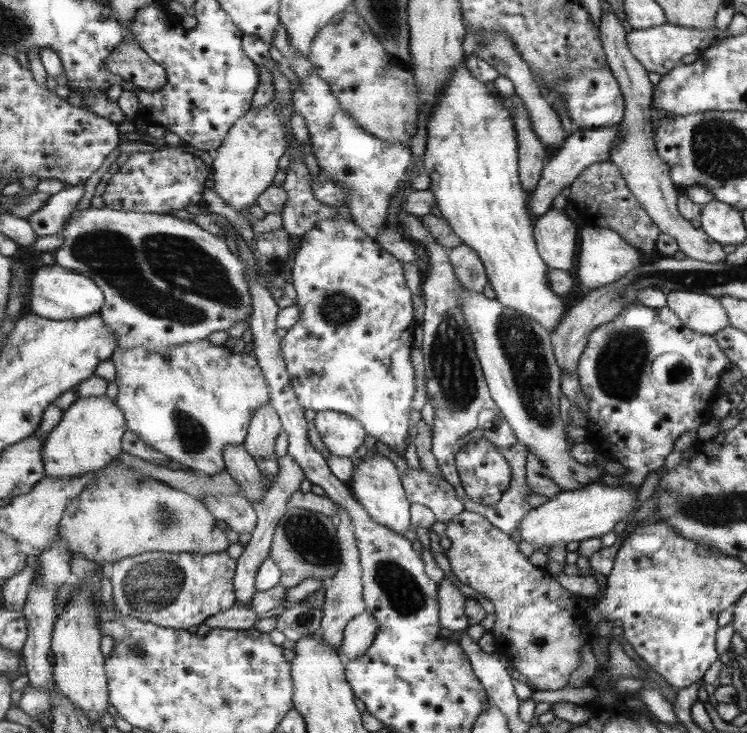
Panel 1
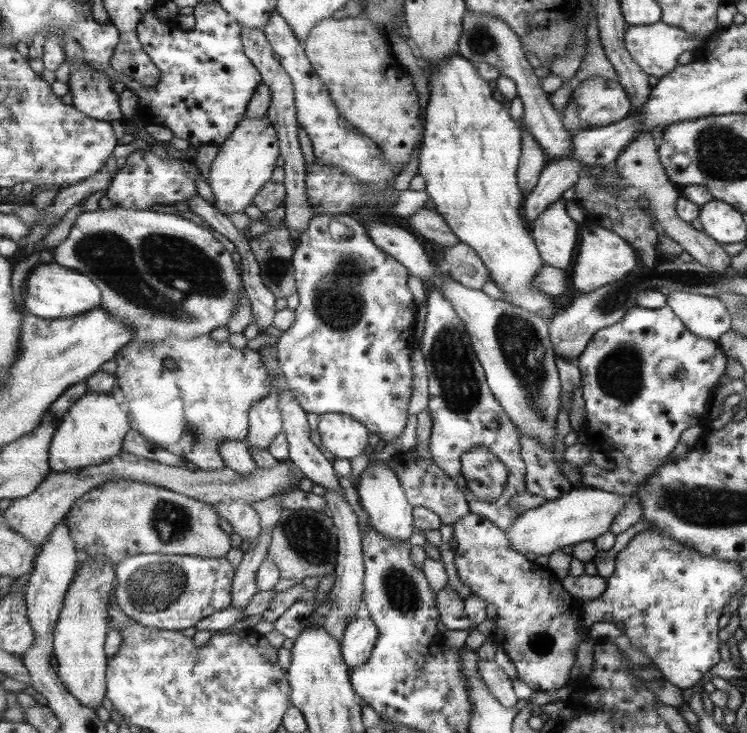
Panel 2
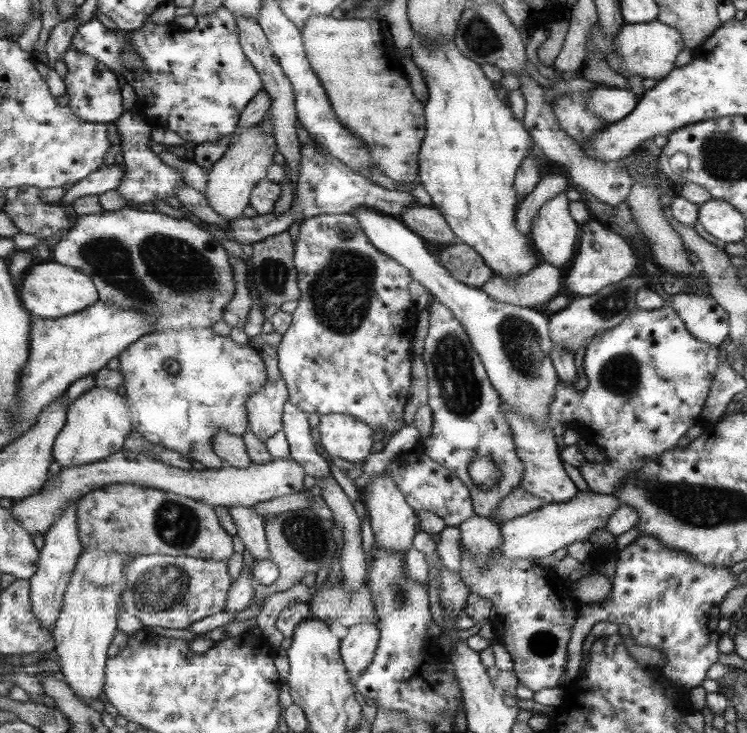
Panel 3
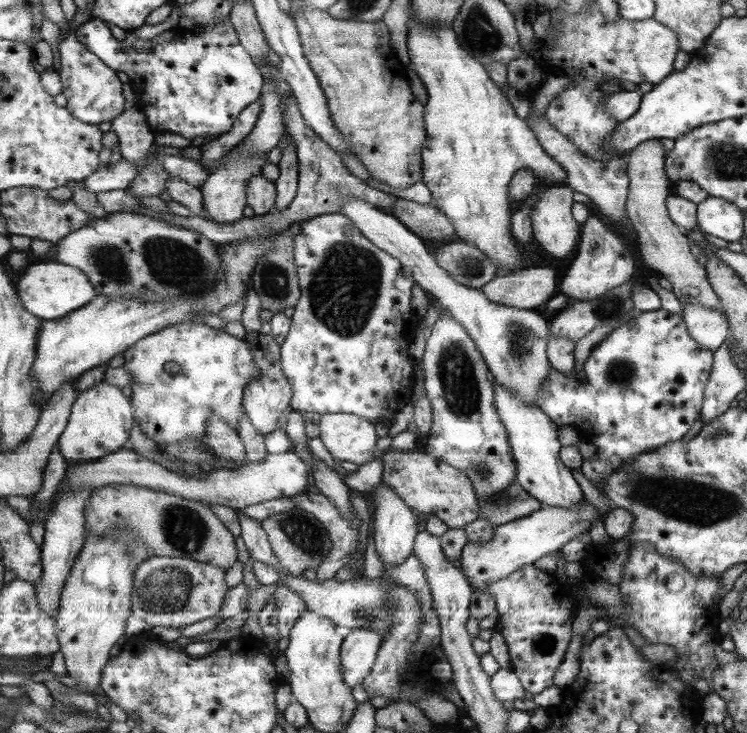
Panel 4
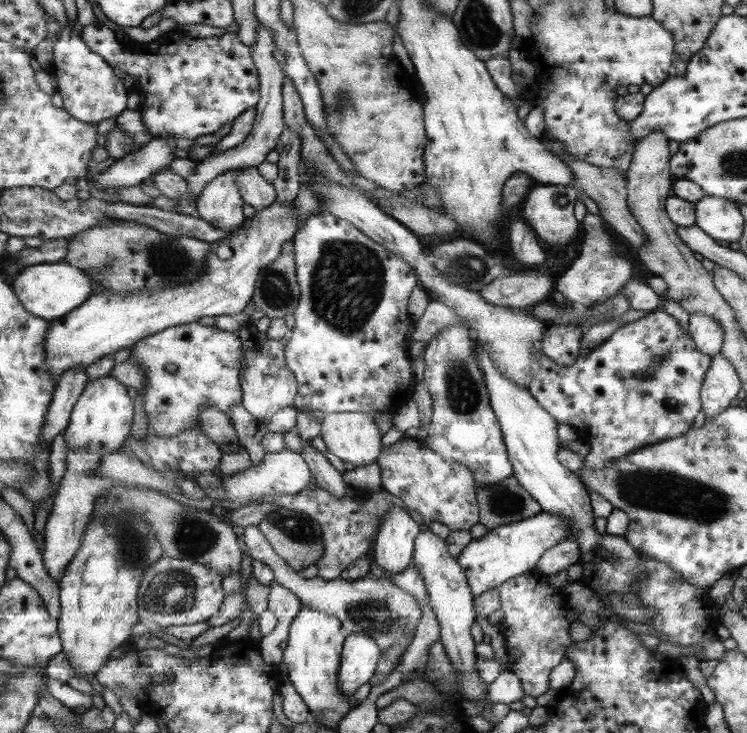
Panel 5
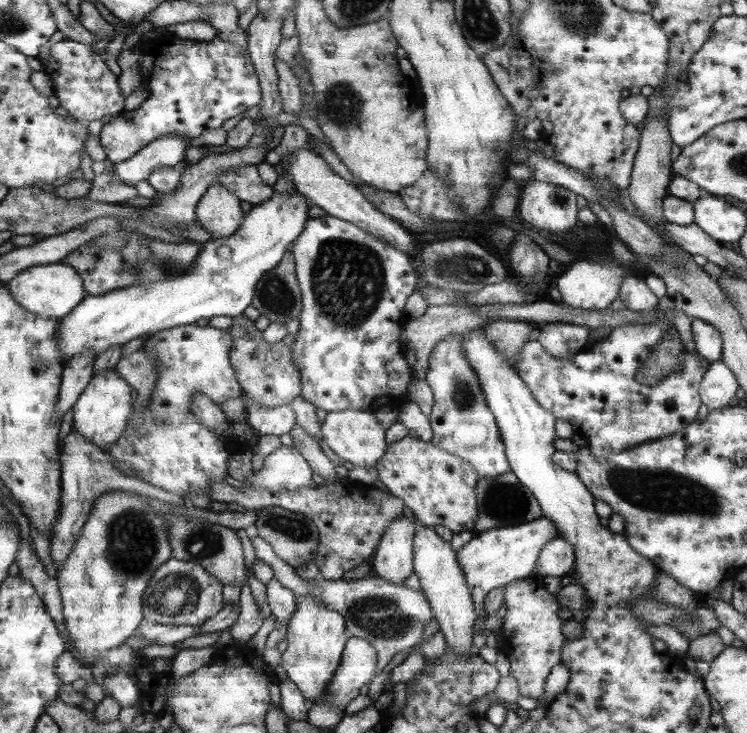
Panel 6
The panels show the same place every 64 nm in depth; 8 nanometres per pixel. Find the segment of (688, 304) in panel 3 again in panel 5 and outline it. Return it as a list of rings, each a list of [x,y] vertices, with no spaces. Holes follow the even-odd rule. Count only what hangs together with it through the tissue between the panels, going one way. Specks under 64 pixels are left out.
[[[690,312],[687,322],[687,334],[691,341],[706,355],[713,356],[720,352],[723,330],[717,320],[705,316],[702,312]]]

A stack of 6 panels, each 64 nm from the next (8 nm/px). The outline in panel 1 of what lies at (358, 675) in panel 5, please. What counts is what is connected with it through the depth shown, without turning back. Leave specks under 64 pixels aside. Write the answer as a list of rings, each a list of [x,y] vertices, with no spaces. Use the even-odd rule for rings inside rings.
[[[363,611],[354,616],[342,632],[341,654],[344,660],[360,657],[371,644],[376,633],[374,616]]]

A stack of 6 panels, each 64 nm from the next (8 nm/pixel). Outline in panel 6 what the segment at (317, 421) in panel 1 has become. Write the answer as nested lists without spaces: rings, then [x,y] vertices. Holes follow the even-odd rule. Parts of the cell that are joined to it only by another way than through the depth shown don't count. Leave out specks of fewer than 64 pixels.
[[[347,409],[341,412],[329,412],[320,415],[320,433],[323,442],[337,454],[341,460],[350,462],[353,467],[373,467],[385,454],[383,428],[367,411]]]

